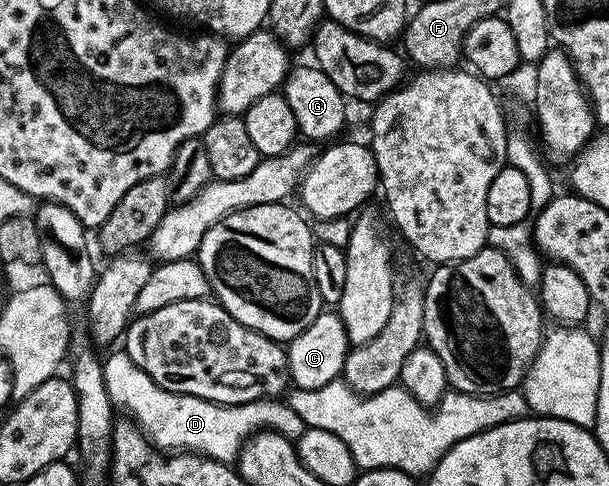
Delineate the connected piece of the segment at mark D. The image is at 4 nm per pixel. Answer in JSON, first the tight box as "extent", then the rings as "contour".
{"extent":[103,350,306,462],"contour":[[[124,350],[113,351],[117,352],[111,353],[109,357],[106,355],[103,360],[107,394],[110,396],[110,401],[120,411],[121,408],[125,411],[122,413],[132,417],[137,427],[145,433],[145,437],[158,449],[196,452],[203,456],[210,456],[212,460],[233,462],[241,455],[241,447],[245,441],[259,432],[278,432],[281,436],[286,436],[294,442],[300,440],[301,435],[305,433],[306,426],[303,418],[299,418],[299,414],[295,414],[295,410],[291,410],[291,406],[284,399],[270,398],[246,404],[216,404],[203,398],[175,394],[171,390],[163,390],[163,386],[156,384],[143,369],[135,366],[135,362],[131,362],[131,358]]]}

